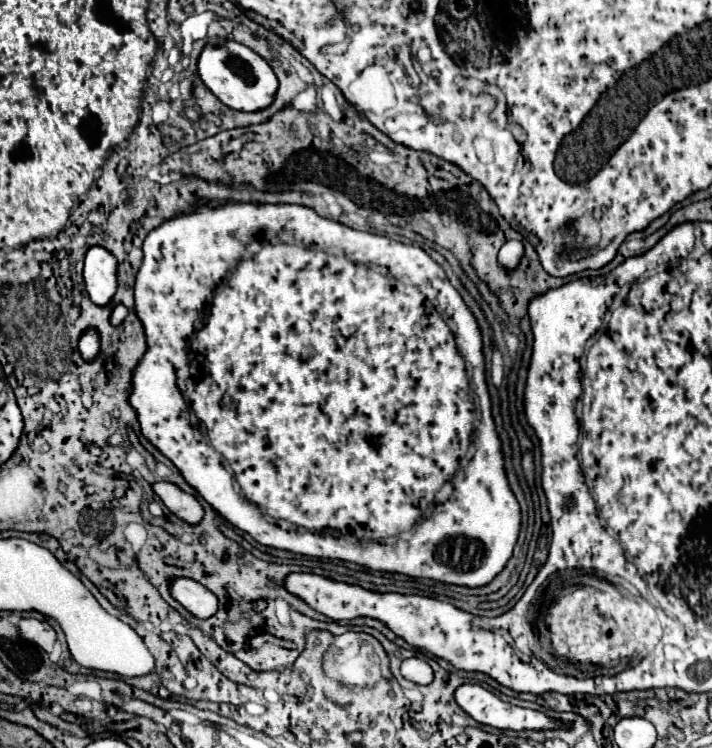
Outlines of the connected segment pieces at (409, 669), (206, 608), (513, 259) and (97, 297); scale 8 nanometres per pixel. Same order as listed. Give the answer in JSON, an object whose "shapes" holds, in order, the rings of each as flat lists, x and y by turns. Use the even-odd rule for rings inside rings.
{"shapes":[[[416,656,406,658,402,662,402,676,410,682,416,682,416,684,428,684,430,682,430,666]],[[174,578,170,582,170,594,176,602,180,602,188,612,192,612,196,618,210,618,218,610,216,596,202,584,190,578]],[[508,240,508,242,506,242,502,248,500,248,498,260,500,260,500,264,502,264,504,268,512,270,512,268,516,268,518,260,522,258,522,254,524,254,522,244,520,244,518,240]],[[90,246,84,258,84,282,94,304,110,304,116,292,118,260,104,246]]]}

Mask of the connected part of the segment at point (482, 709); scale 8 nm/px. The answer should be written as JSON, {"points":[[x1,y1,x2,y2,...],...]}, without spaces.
{"points":[[462,684,460,688,456,688,456,704,468,716,472,716,478,724,486,724,486,726,500,728,500,730,570,730,572,728,572,722,556,720,556,718,546,716,544,712,508,704,478,684]]}

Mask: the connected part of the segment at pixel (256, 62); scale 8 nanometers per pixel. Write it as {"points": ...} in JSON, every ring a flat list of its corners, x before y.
{"points":[[234,40,208,42,198,56,198,74,202,82,212,90,212,94,234,110,256,112,266,108,274,100,278,88,278,78,270,64,248,46]]}

